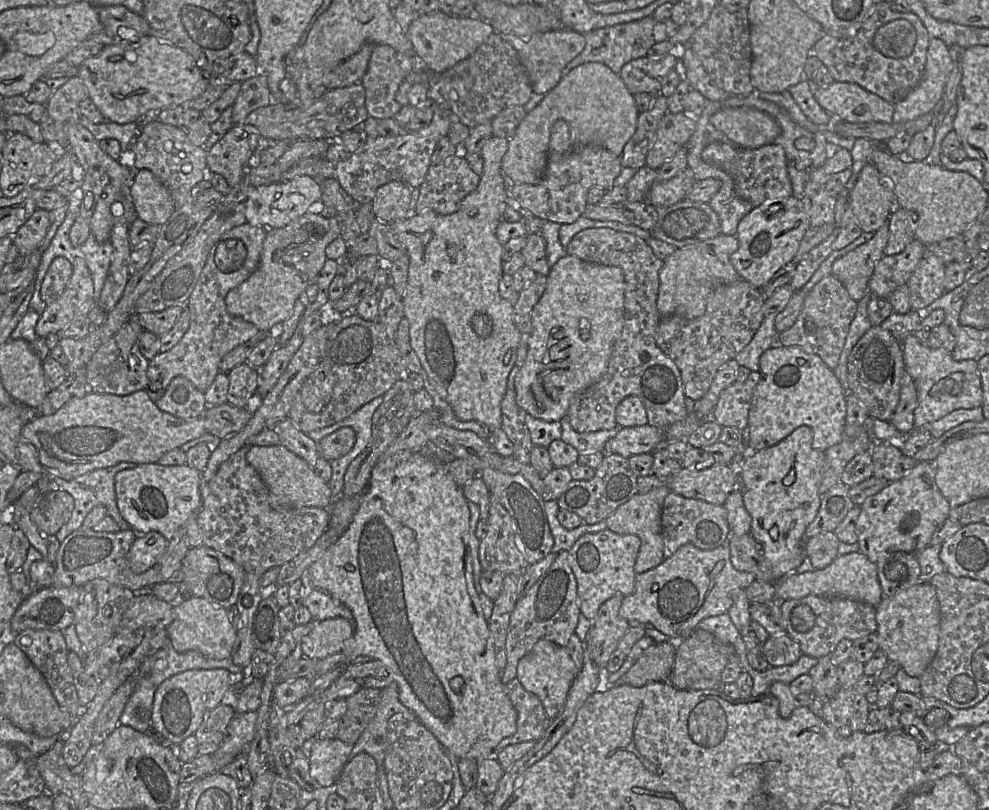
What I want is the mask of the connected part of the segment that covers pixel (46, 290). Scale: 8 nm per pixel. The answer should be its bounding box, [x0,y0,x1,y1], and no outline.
[40,256,73,305]

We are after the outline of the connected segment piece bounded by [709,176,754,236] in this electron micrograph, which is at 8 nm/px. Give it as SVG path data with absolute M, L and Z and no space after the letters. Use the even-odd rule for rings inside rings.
M731 176L721 181L718 192L709 201L720 220L721 234L735 236L738 224L754 207L735 193L734 181Z

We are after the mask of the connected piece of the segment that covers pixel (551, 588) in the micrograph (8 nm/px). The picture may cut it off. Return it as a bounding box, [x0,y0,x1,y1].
[501,551,580,685]

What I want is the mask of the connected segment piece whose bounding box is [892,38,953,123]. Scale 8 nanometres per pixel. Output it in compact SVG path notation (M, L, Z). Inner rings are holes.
M940 39L929 40L925 69L919 84L894 105L893 123L903 123L930 113L942 99L953 69L949 47Z

